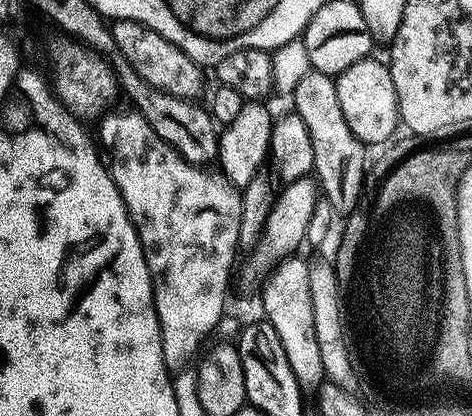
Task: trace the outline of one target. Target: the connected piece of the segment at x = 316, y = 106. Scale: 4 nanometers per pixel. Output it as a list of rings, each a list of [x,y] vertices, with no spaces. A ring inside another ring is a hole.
[[[309,69],[299,84],[295,85],[291,105],[309,130],[311,148],[313,149],[313,170],[320,187],[323,189],[323,197],[331,200],[333,209],[338,215],[350,215],[358,209],[357,201],[360,200],[361,189],[365,186],[365,153],[367,153],[367,147],[365,143],[357,139],[355,132],[351,132],[351,128],[347,128],[347,116],[343,116],[343,108],[339,108],[336,81],[328,74]]]

